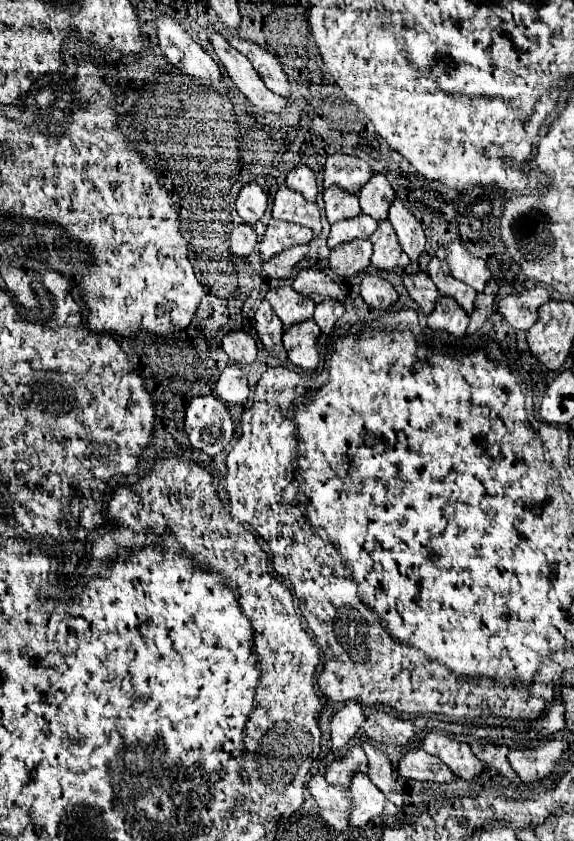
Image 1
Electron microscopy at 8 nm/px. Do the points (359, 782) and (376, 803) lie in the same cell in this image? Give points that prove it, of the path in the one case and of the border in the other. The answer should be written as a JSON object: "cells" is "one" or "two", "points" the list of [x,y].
{"cells":"one","points":[[368,795]]}

